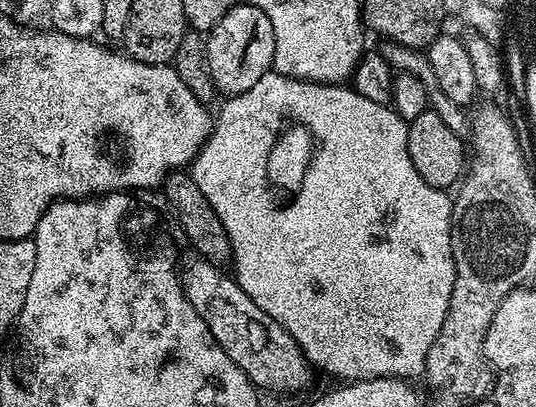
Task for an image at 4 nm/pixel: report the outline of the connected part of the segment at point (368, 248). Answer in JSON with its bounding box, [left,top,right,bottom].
[192,69,456,381]

